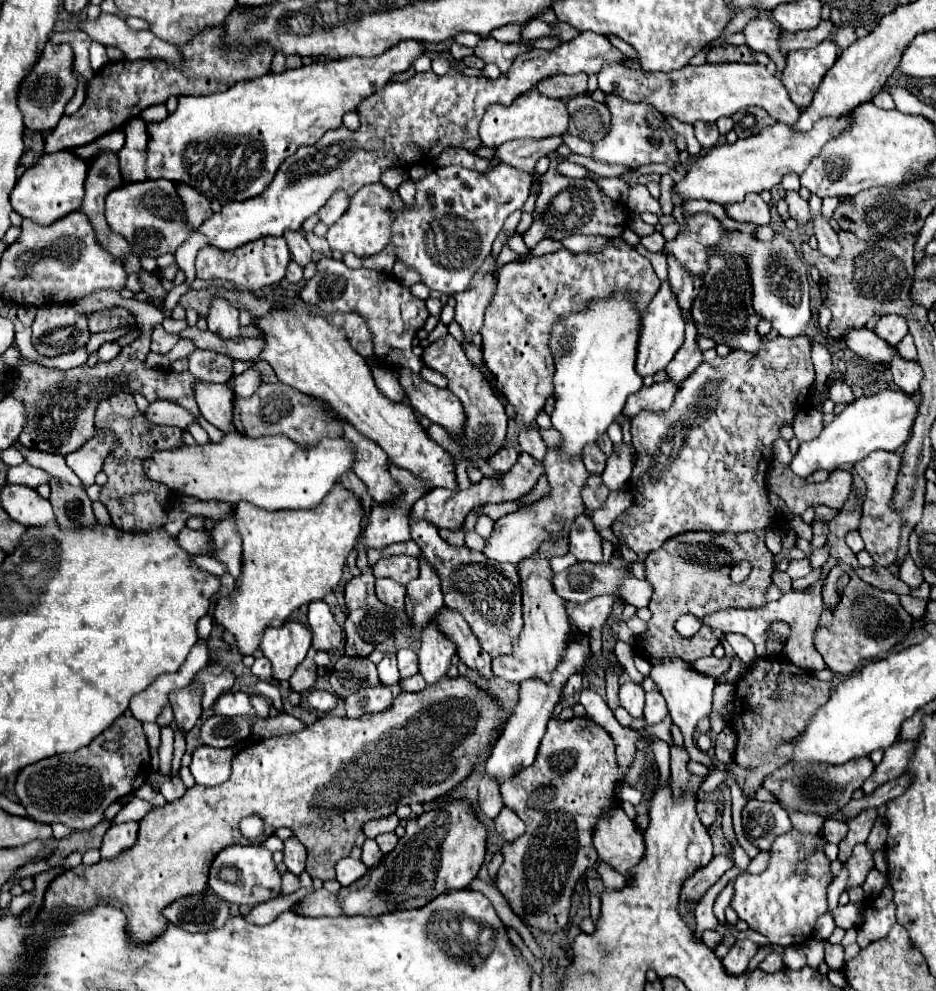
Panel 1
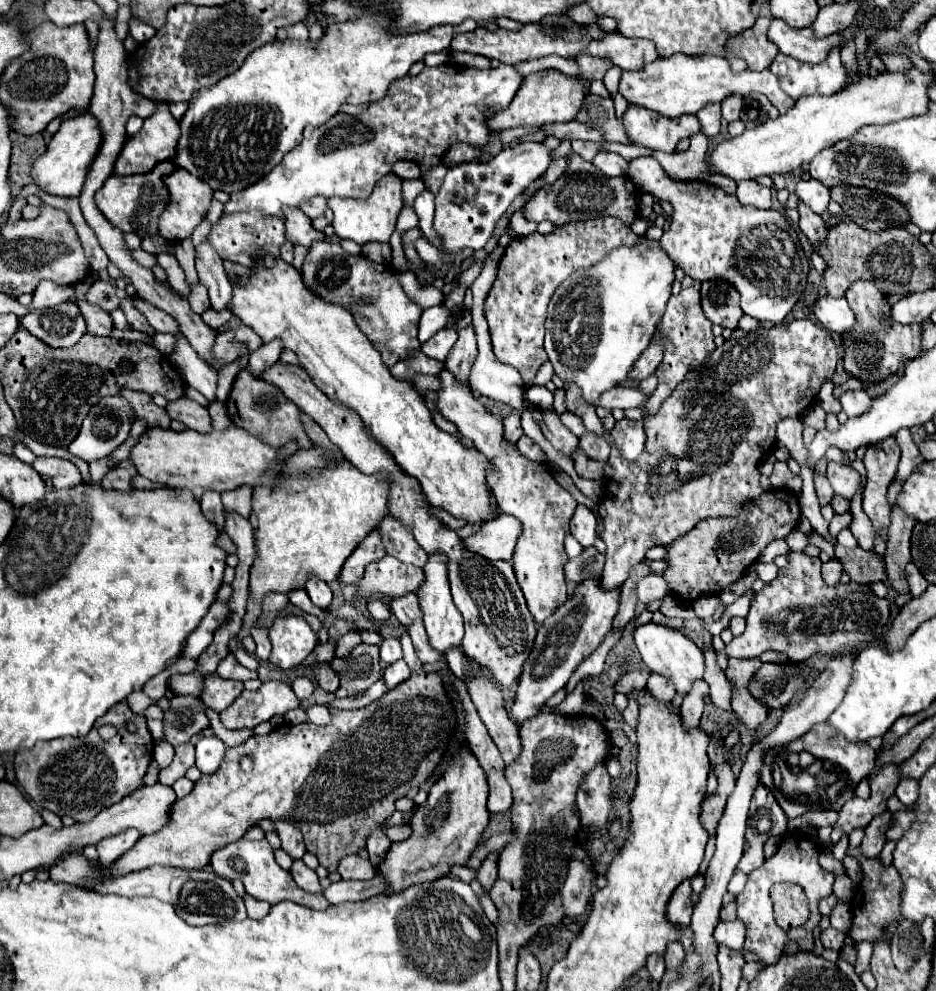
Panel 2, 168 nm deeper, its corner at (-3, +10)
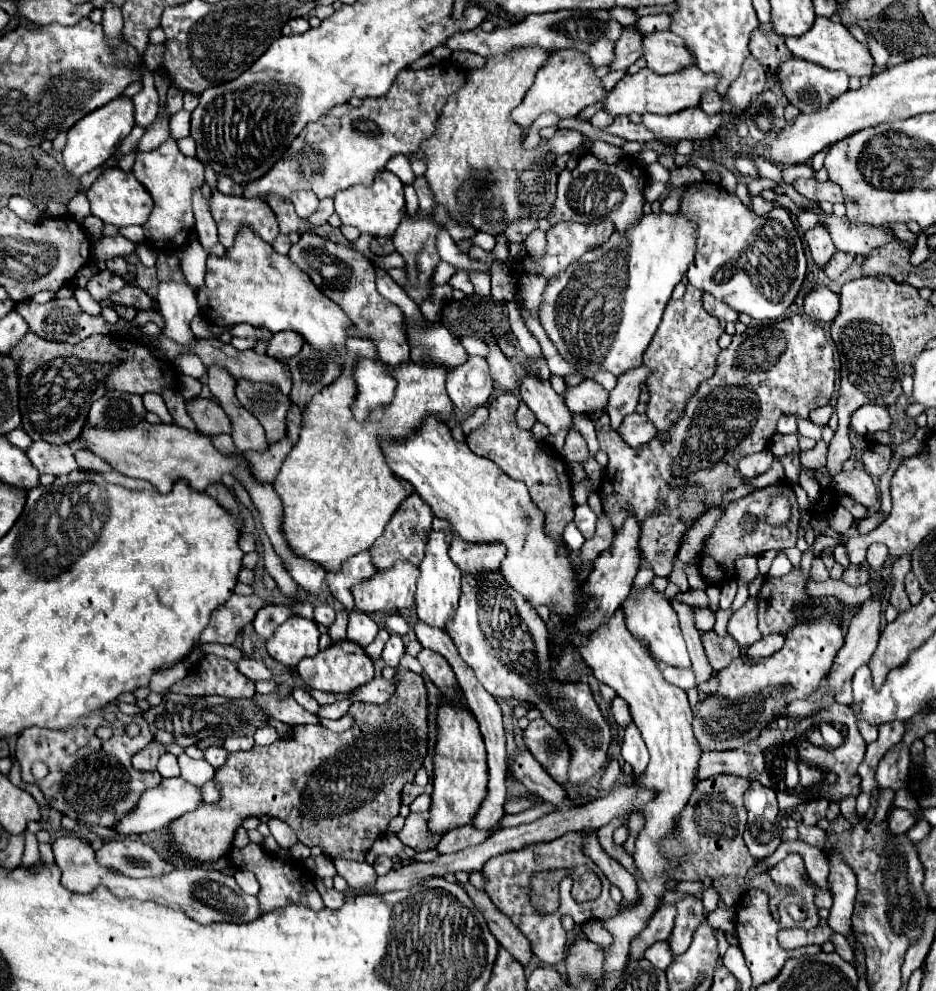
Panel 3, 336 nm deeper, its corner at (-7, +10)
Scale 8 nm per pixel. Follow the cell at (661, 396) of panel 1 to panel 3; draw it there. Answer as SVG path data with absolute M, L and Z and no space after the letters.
M583 380L577 386L565 386L563 402L573 414L597 412L607 406L609 392L603 390L595 380Z

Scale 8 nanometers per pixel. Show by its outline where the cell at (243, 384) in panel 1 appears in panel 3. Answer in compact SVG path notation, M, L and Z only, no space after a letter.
M283 330L283 332L277 332L269 340L267 356L277 358L277 360L289 360L291 356L299 354L299 350L301 350L303 344L305 344L305 340L303 340L301 334L293 332L293 330Z

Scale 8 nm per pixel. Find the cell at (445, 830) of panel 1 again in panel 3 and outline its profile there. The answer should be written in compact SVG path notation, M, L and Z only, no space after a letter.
M441 696L437 708L437 744L433 756L433 802L431 802L431 832L449 832L463 824L471 824L477 808L487 794L487 762L485 744L479 730L479 722L467 706L455 704L451 698Z

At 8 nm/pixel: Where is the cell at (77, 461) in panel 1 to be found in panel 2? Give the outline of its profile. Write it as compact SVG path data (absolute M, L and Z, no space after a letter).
M109 396L109 398L101 398L91 410L89 416L85 418L79 436L69 444L69 452L85 462L93 462L99 458L109 456L119 444L123 444L129 436L131 424L133 424L135 416L131 414L131 406L127 406L127 402L123 402L123 398L119 396Z

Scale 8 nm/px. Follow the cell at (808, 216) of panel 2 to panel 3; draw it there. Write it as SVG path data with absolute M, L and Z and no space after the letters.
M815 226L813 230L805 232L805 240L809 244L811 256L817 264L817 268L825 268L825 264L831 260L831 256L835 254L835 244L831 242L831 236L827 234L827 230L823 230L821 226Z

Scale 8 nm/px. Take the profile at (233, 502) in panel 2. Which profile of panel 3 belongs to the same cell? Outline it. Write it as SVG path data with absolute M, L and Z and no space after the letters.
M289 436L281 438L279 442L271 444L267 452L245 452L247 460L251 462L251 472L255 480L259 482L273 482L275 476L279 474L279 468L285 460L285 456L291 452L293 442Z

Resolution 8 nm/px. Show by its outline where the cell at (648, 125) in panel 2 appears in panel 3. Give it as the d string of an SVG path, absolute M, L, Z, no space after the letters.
M699 106L681 110L679 114L643 114L643 124L659 138L679 140L707 140L721 126L721 114L707 116Z

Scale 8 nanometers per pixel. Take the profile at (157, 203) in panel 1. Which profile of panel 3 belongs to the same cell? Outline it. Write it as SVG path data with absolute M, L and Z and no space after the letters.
M109 168L105 170L87 190L87 200L91 204L91 214L101 218L107 224L115 224L117 228L121 226L131 226L139 224L143 226L147 222L147 216L151 214L153 200L149 192L135 180L135 176L129 172L123 172L119 168Z

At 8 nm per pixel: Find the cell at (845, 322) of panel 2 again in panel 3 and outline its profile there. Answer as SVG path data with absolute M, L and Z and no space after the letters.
M815 286L803 302L805 314L815 322L833 322L839 312L839 294L831 292L827 286Z

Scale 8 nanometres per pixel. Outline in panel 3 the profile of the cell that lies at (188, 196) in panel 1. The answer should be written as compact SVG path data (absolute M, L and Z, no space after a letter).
M169 138L159 148L137 154L131 172L143 186L147 186L147 192L153 198L153 210L147 218L147 224L143 226L147 242L151 242L159 252L181 248L189 240L191 228L195 226L195 218L191 214L191 190L195 186L203 186L203 164L197 158L181 154L177 142Z

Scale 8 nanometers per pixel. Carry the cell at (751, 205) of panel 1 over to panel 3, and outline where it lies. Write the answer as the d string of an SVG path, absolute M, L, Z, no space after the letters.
M753 196L751 208L753 208L753 212L755 212L755 214L759 214L759 216L765 216L767 212L771 212L771 210L773 210L773 202L767 202L767 200L763 200L761 196Z

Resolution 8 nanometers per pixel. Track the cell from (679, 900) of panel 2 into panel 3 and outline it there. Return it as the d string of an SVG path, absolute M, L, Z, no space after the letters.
M663 904L647 922L647 926L631 940L631 950L629 950L629 962L641 960L643 952L653 946L659 940L667 940L673 930L673 920L675 920L675 906L673 904Z

